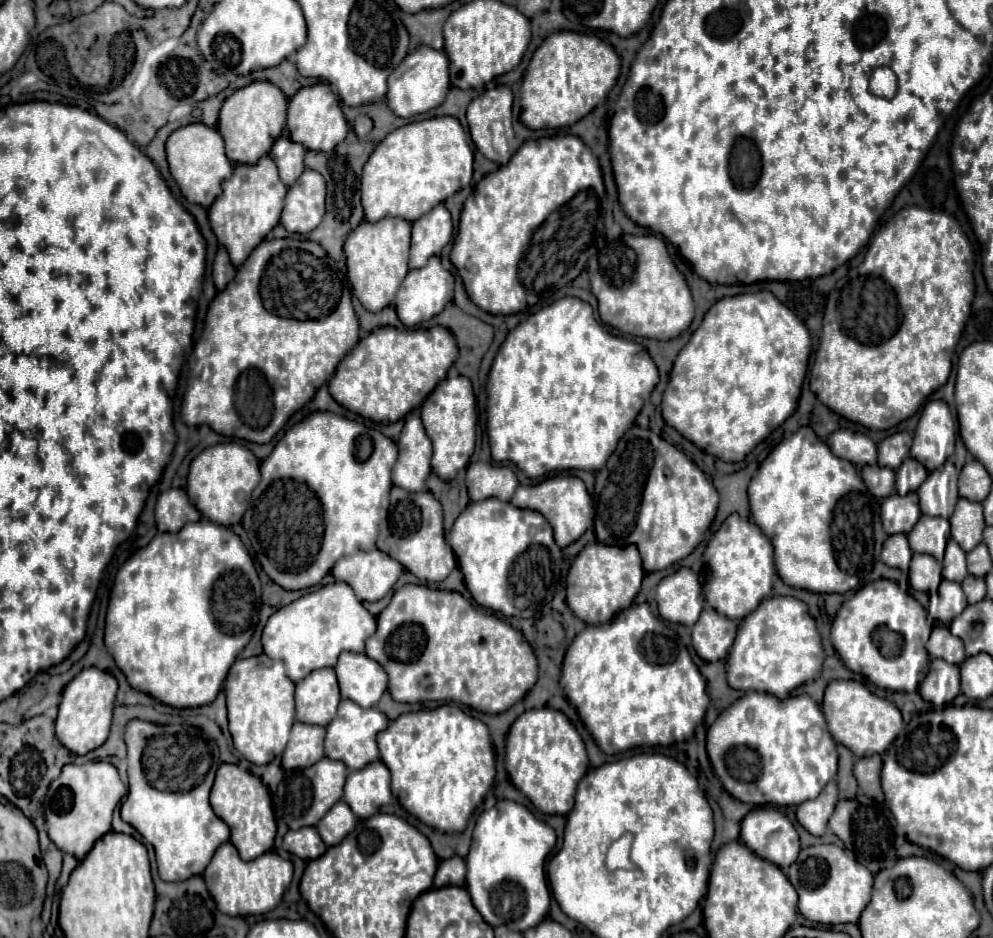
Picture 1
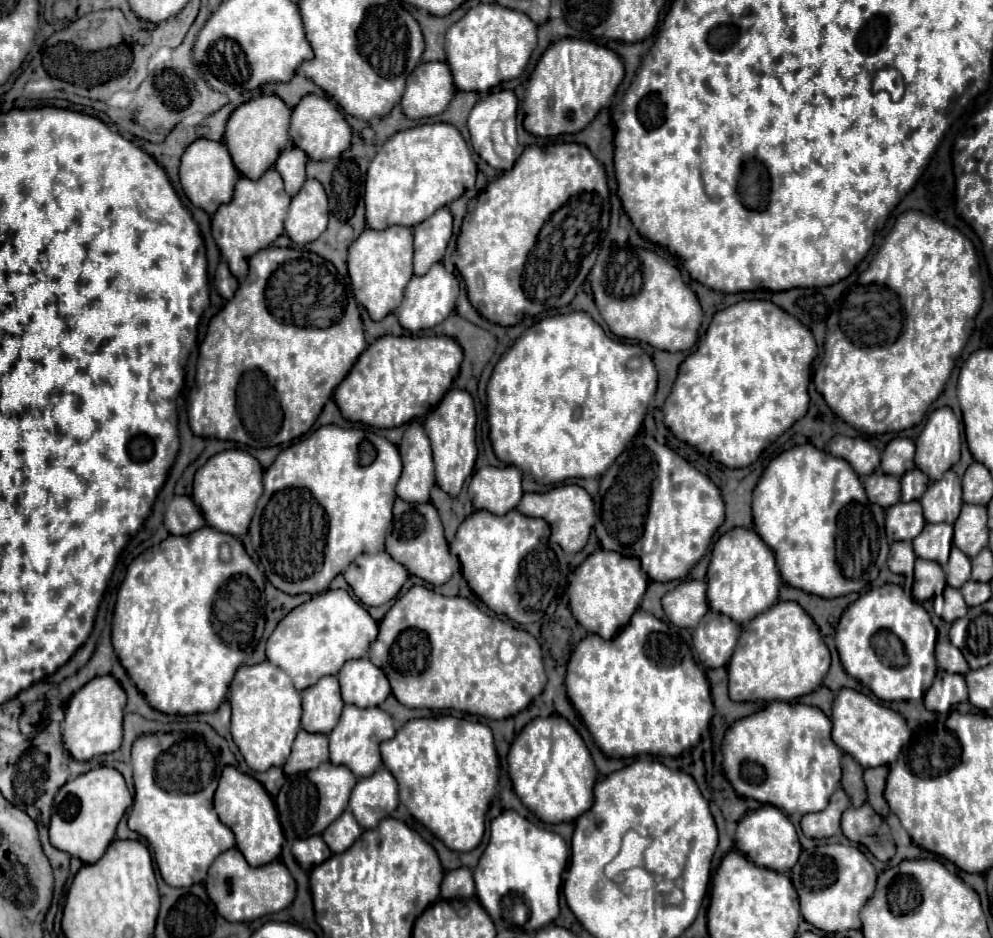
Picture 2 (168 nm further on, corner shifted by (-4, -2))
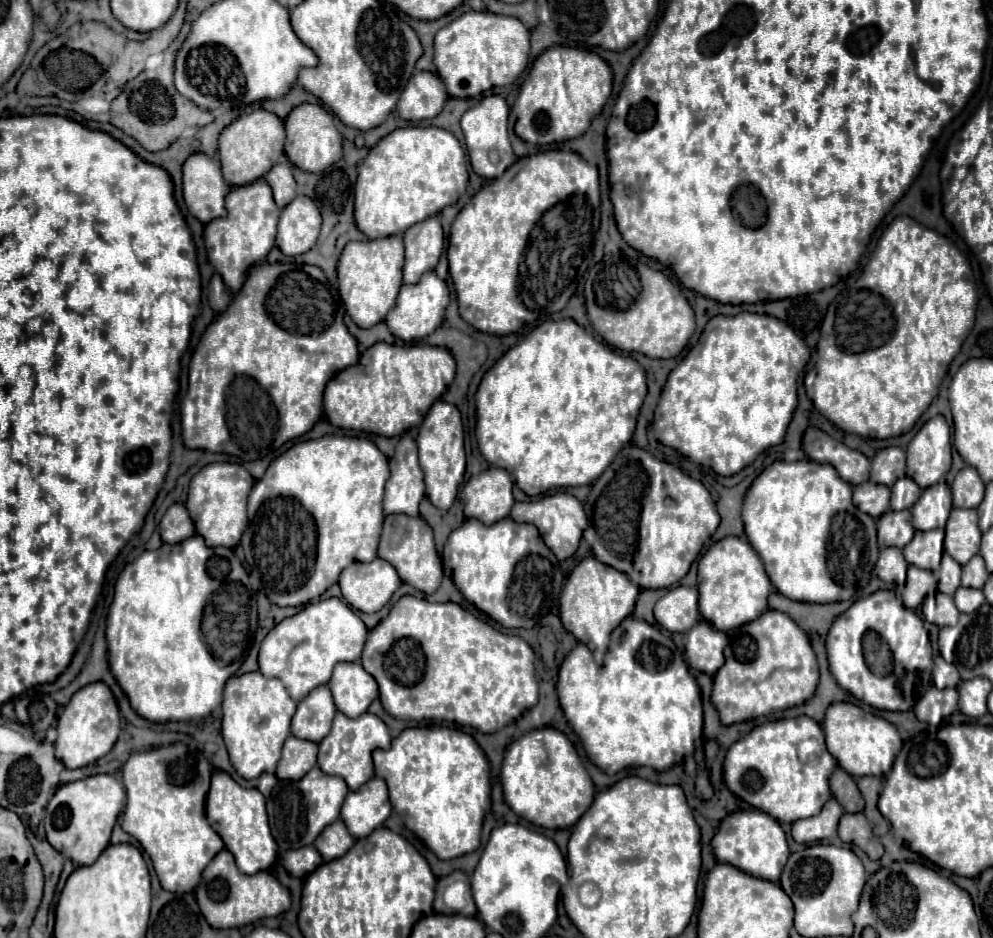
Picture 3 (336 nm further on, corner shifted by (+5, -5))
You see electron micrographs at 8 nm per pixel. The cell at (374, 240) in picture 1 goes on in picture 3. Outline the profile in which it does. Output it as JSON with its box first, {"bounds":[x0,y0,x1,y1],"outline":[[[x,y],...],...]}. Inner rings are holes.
{"bounds":[338,236,404,328],"outline":[[[386,236],[378,240],[354,240],[346,244],[338,260],[338,290],[346,306],[346,312],[360,328],[370,328],[386,318],[402,286],[402,266],[404,266],[402,236]]]}

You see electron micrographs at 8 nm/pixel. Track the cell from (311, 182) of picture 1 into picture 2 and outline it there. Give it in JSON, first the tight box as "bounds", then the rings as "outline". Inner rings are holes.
{"bounds":[285,179,329,245],"outline":[[[307,179],[303,189],[291,199],[285,219],[285,233],[297,245],[315,241],[325,229],[329,219],[329,203],[325,189],[319,181]]]}

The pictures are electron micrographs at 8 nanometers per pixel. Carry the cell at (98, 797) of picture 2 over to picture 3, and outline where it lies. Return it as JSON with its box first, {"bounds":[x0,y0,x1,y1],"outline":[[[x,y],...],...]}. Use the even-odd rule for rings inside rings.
{"bounds":[44,774,126,866],"outline":[[[96,774],[60,786],[46,806],[44,830],[50,846],[72,860],[74,866],[94,864],[100,852],[110,844],[110,834],[124,808],[124,800],[126,794],[122,782],[110,774]]]}

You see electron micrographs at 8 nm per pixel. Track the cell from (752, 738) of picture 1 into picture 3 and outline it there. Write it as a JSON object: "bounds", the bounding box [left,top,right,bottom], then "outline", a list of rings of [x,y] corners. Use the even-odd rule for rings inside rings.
{"bounds":[724,716,836,822],"outline":[[[808,716],[782,718],[756,726],[750,734],[734,742],[724,758],[724,782],[732,794],[750,806],[774,816],[778,822],[794,822],[816,816],[830,796],[828,776],[836,768],[836,760],[824,746],[824,732],[818,722]],[[816,738],[822,746],[818,764],[802,764],[796,754],[798,742]]]}

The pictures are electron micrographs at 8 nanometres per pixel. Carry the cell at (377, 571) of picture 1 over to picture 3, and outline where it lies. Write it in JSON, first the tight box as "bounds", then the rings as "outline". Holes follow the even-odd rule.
{"bounds":[340,558,402,612],"outline":[[[374,558],[372,562],[354,562],[340,574],[340,588],[344,600],[360,612],[378,612],[402,584],[396,568]]]}

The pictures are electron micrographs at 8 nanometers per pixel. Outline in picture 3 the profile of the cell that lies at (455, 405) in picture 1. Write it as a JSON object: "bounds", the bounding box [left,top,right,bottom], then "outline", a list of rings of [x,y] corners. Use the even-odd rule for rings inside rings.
{"bounds":[416,400,464,510],"outline":[[[438,400],[432,404],[430,412],[426,414],[418,438],[416,438],[418,450],[420,450],[420,468],[424,470],[424,482],[426,482],[426,496],[436,508],[448,510],[458,494],[458,486],[464,478],[464,428],[460,412],[454,404],[448,404],[444,400]]]}

